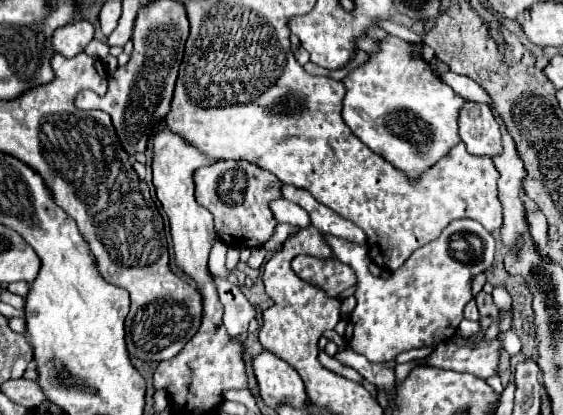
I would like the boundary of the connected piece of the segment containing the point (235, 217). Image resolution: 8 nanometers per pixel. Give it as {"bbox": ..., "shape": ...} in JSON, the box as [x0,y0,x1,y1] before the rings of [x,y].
{"bbox":[195,161,281,247],"shape":[[[217,161],[195,171],[195,199],[213,213],[215,231],[229,247],[263,247],[277,225],[269,207],[271,201],[281,199],[279,179],[247,161]]]}

